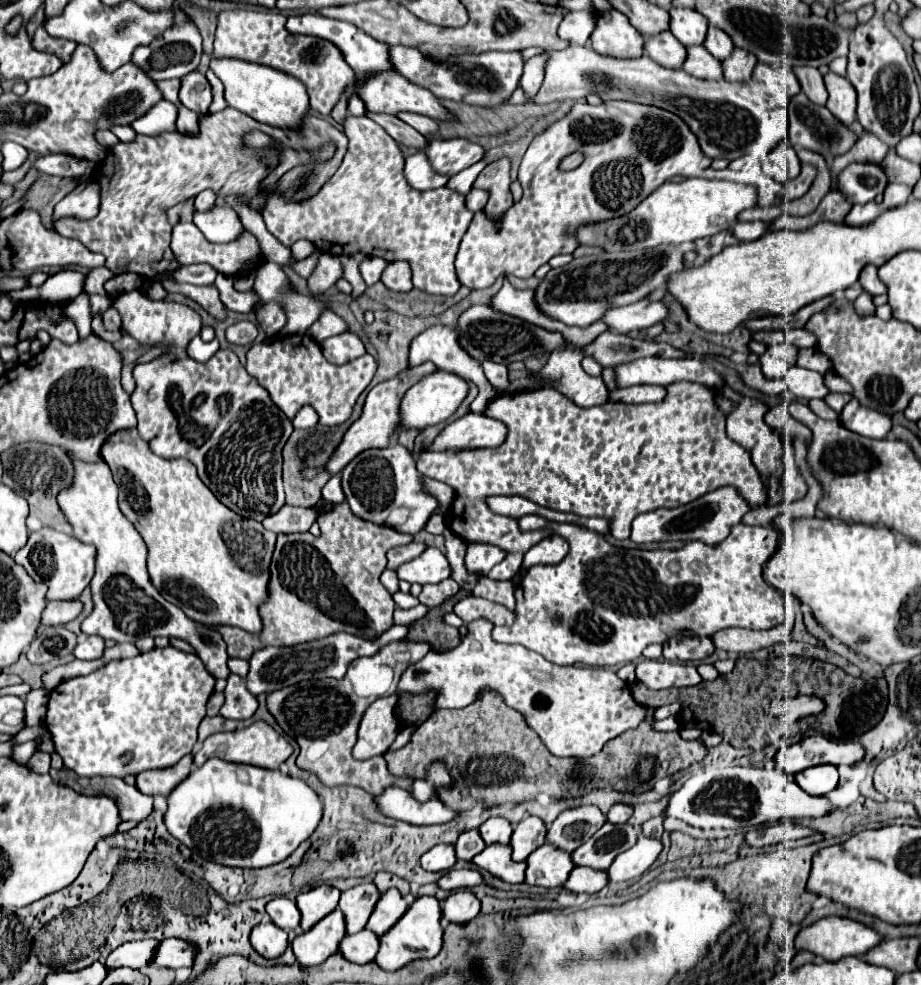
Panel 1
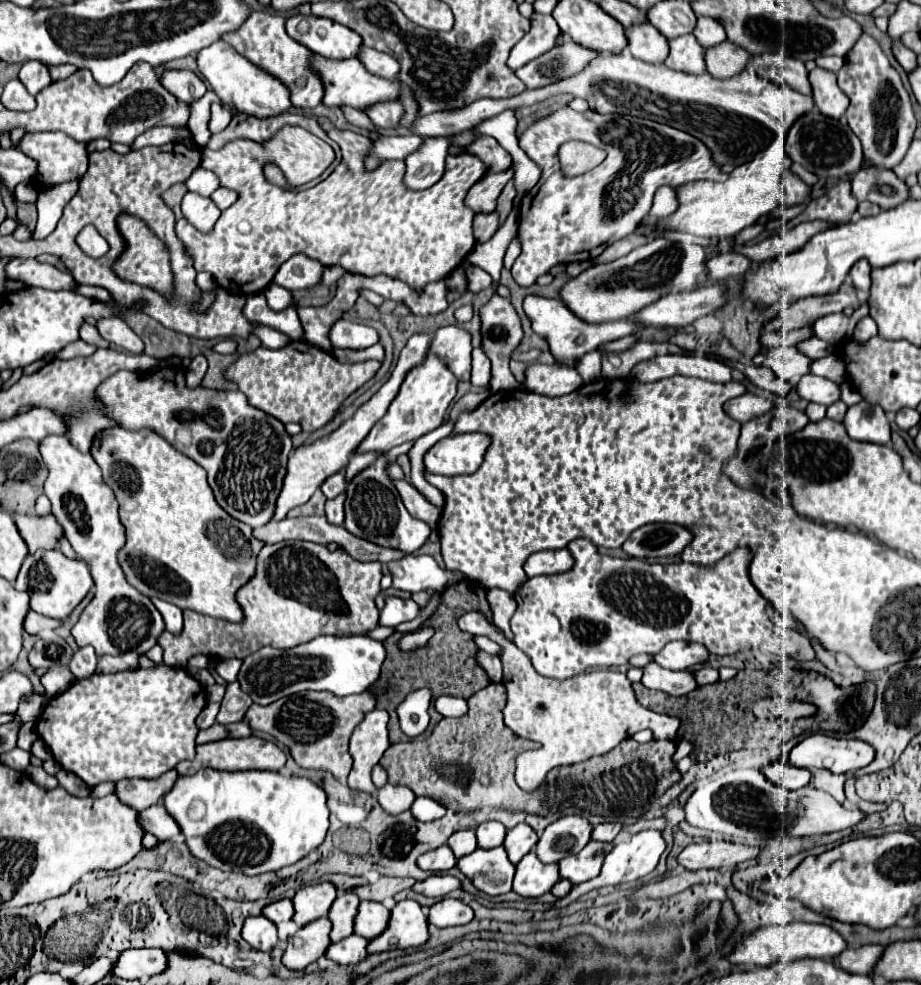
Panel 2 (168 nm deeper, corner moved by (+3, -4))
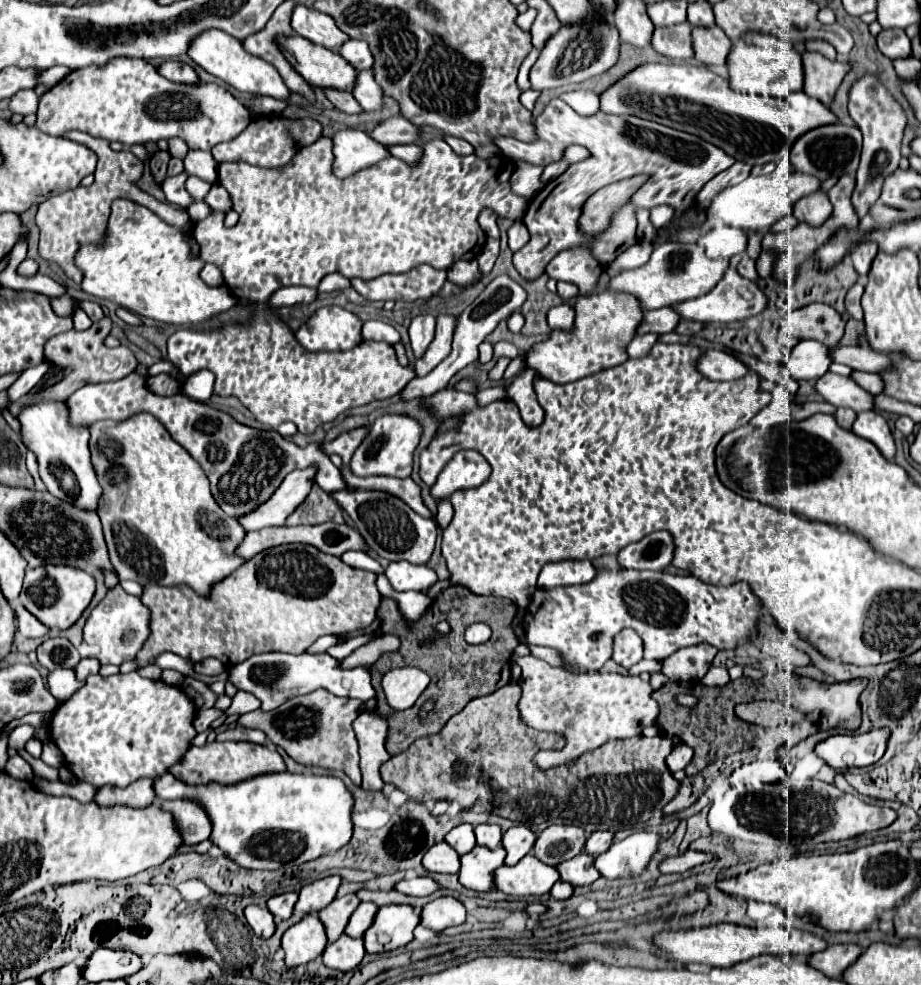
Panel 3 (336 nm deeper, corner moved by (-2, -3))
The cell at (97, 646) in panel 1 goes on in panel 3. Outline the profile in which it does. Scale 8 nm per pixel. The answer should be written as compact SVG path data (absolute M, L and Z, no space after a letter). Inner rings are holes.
M81 659L79 661L79 667L75 669L77 673L77 679L79 681L85 681L89 675L97 675L99 673L99 661L97 659Z

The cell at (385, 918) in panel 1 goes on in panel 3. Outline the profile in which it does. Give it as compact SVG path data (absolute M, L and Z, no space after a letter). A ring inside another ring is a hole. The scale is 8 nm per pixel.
M359 903L359 907L349 917L345 935L349 935L349 937L363 937L367 927L371 927L371 923L373 923L375 909L377 909L375 903Z

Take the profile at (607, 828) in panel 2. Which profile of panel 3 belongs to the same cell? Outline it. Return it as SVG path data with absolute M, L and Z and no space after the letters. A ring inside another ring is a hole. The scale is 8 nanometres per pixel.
M597 831L597 833L591 833L587 837L587 843L585 843L585 853L591 853L593 857L601 855L603 851L607 851L613 843L613 833L609 831Z

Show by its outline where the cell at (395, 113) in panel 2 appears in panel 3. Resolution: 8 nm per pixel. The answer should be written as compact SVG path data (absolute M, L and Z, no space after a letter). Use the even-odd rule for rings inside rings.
M367 69L357 71L355 87L351 93L363 111L375 111L375 109L381 109L381 105L383 105L383 91L379 91L379 85L375 83L371 71L367 71Z

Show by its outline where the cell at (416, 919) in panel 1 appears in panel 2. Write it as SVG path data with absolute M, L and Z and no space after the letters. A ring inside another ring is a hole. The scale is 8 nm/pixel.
M402 900L392 908L386 932L370 940L368 954L380 954L396 948L418 948L426 944L428 938L428 916L422 906L416 900Z

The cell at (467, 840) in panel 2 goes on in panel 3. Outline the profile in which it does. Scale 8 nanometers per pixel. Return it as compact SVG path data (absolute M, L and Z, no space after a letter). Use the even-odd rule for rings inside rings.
M463 823L463 825L457 825L455 829L451 829L445 837L445 841L459 853L459 855L465 855L469 853L477 843L475 843L475 833L473 833L473 825L469 823Z

